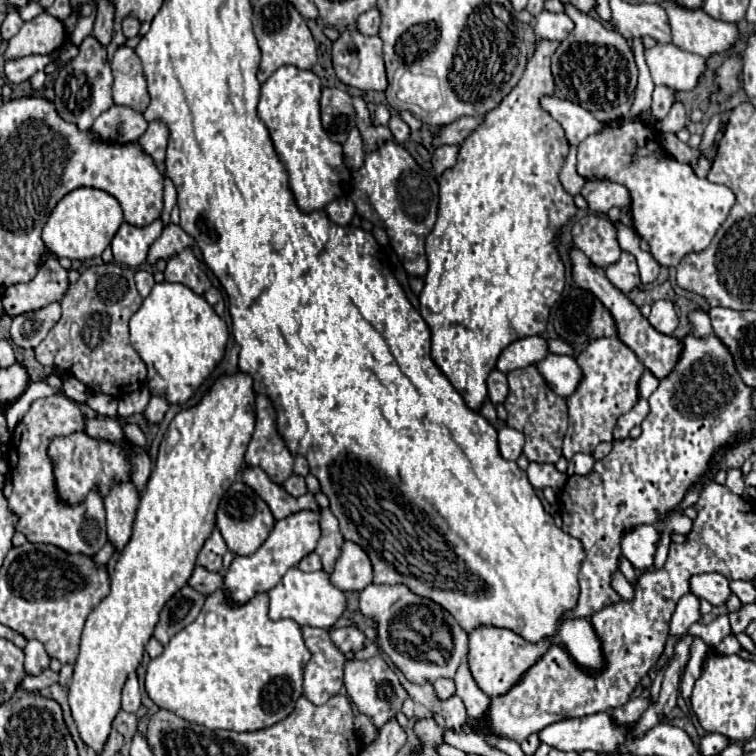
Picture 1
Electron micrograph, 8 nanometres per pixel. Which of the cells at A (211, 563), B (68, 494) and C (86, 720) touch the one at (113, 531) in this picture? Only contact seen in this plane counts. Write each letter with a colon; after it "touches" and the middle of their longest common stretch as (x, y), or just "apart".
A: apart
B: touches (114, 486)
C: touches (133, 524)

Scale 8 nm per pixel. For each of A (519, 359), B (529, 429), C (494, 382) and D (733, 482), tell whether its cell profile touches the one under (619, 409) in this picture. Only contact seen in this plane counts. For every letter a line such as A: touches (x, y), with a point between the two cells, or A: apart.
A: apart
B: touches (567, 426)
C: apart
D: apart

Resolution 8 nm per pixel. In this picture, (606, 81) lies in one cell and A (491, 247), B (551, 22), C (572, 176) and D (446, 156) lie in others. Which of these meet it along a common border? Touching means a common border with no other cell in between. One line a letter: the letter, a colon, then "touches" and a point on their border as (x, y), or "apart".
A: touches (551, 69)
B: touches (572, 22)
C: apart
D: apart

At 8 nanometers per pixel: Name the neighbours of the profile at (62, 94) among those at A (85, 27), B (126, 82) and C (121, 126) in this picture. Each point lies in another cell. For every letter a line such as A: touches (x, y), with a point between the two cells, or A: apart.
A: touches (84, 38)
B: touches (112, 83)
C: touches (100, 114)

